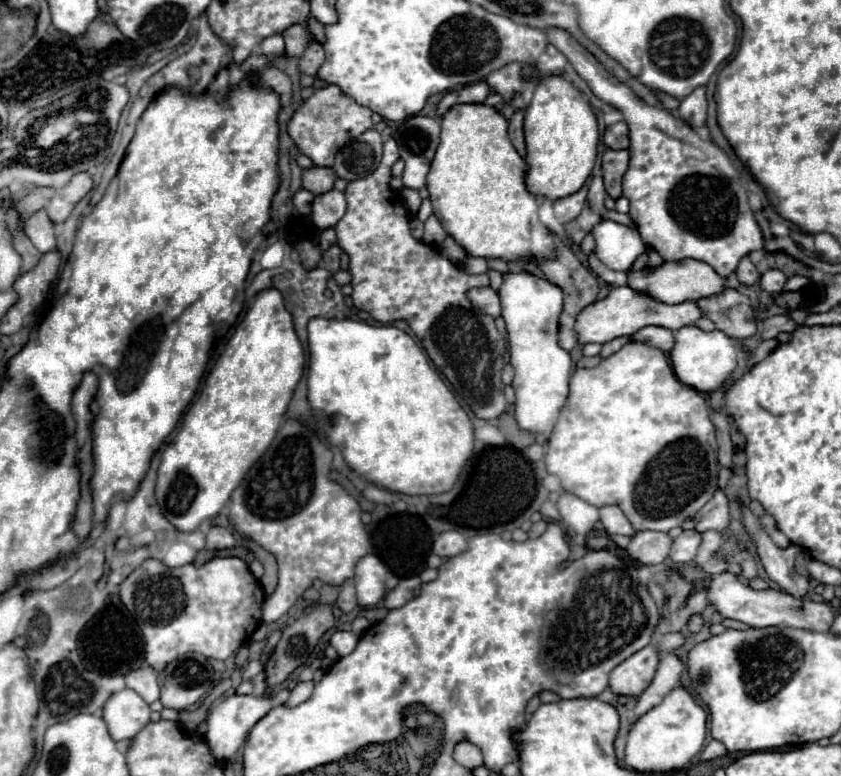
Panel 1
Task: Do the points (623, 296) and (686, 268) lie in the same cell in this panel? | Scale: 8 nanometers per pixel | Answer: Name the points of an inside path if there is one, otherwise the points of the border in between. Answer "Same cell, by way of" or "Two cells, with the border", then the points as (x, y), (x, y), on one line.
Two cells, with the border (626, 286), (659, 303), (679, 304), (695, 302)

